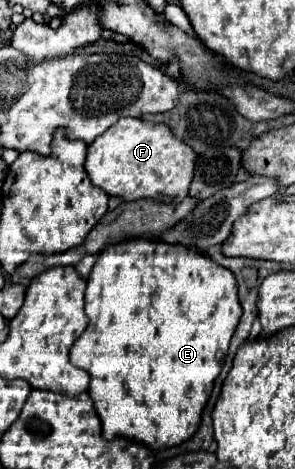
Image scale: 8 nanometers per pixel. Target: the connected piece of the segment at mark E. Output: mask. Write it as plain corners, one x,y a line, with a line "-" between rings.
151,238
111,244
97,256
87,278
85,312
89,326
73,342
69,362
91,376
87,392
101,418
103,436
107,440
121,436
143,444
151,452
189,440
199,428
201,412
241,318
233,274
197,250
161,244

